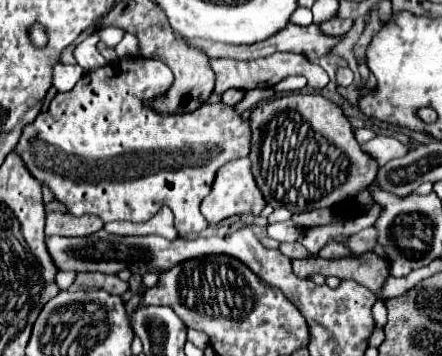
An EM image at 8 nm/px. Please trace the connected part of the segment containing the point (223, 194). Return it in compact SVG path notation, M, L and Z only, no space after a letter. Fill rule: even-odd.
M240 158L240 160L232 160L226 166L222 166L216 174L216 180L212 184L212 192L202 200L202 214L210 224L216 224L228 216L234 214L254 214L258 216L262 212L262 208L266 206L266 200L262 196L262 192L258 192L256 180L250 172L250 160L248 158Z

